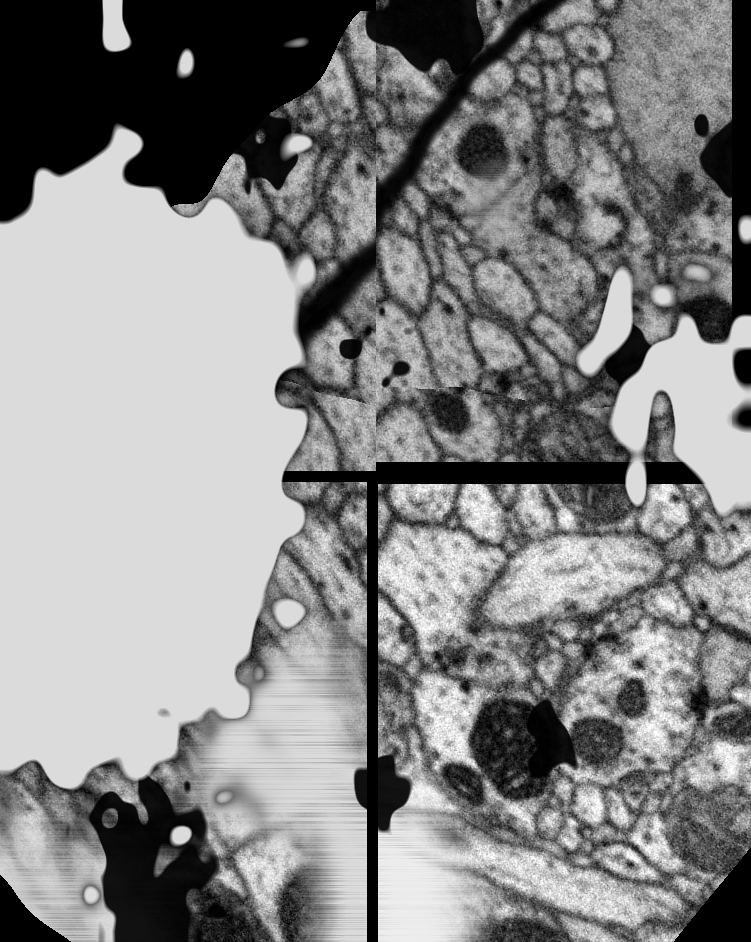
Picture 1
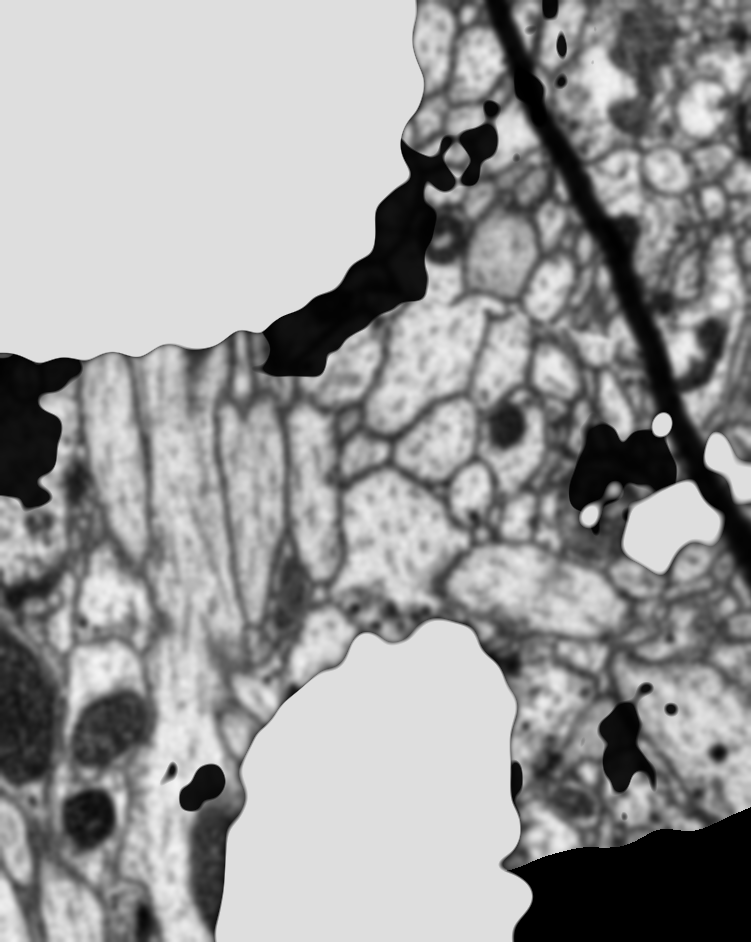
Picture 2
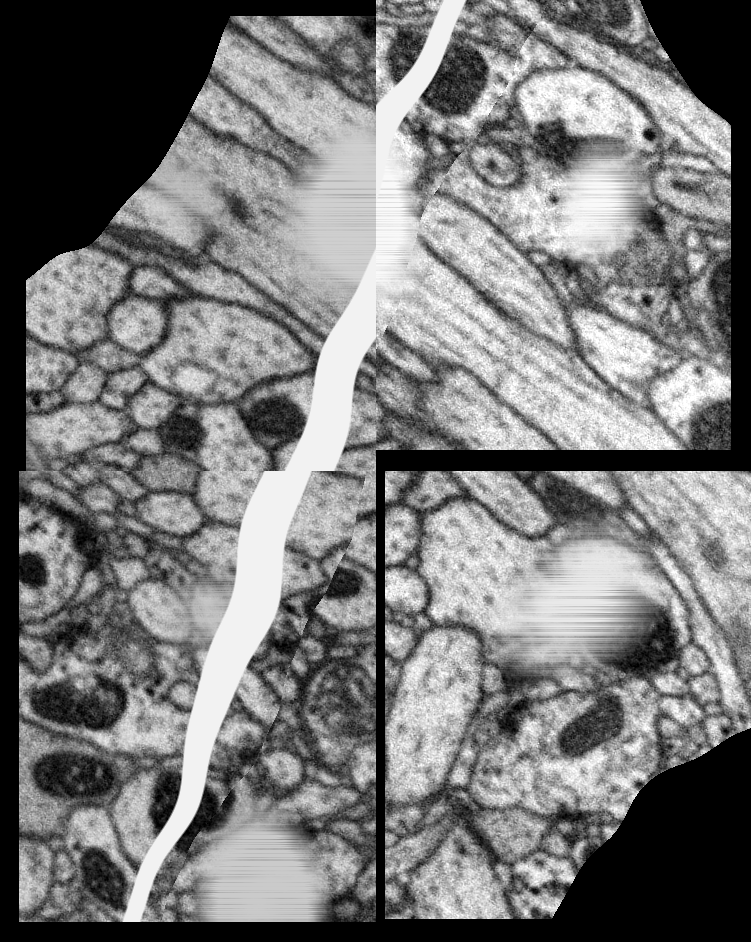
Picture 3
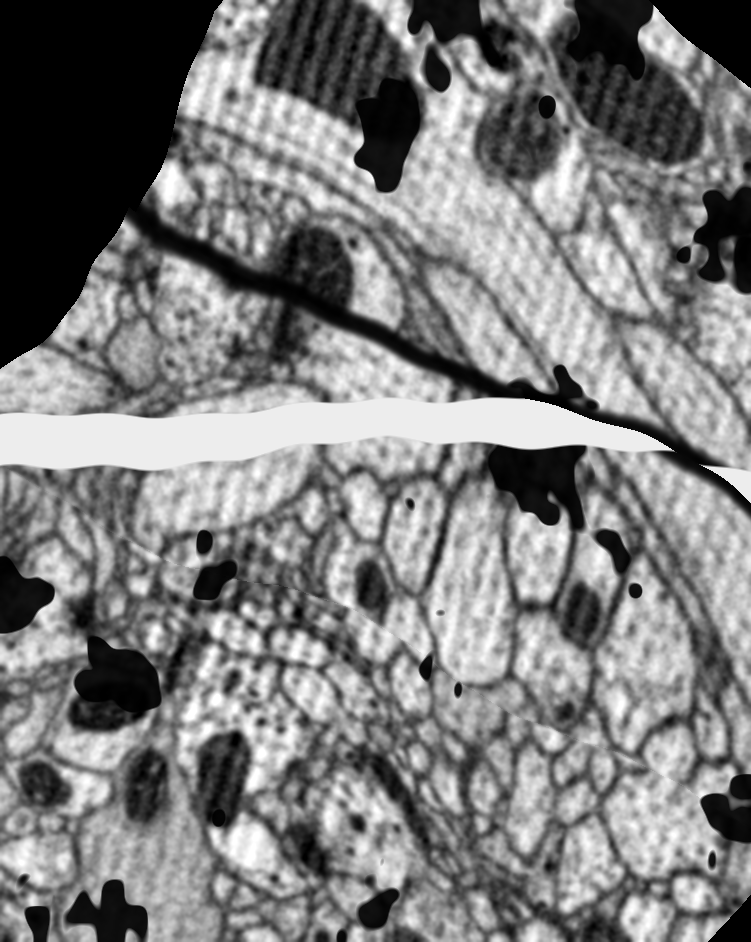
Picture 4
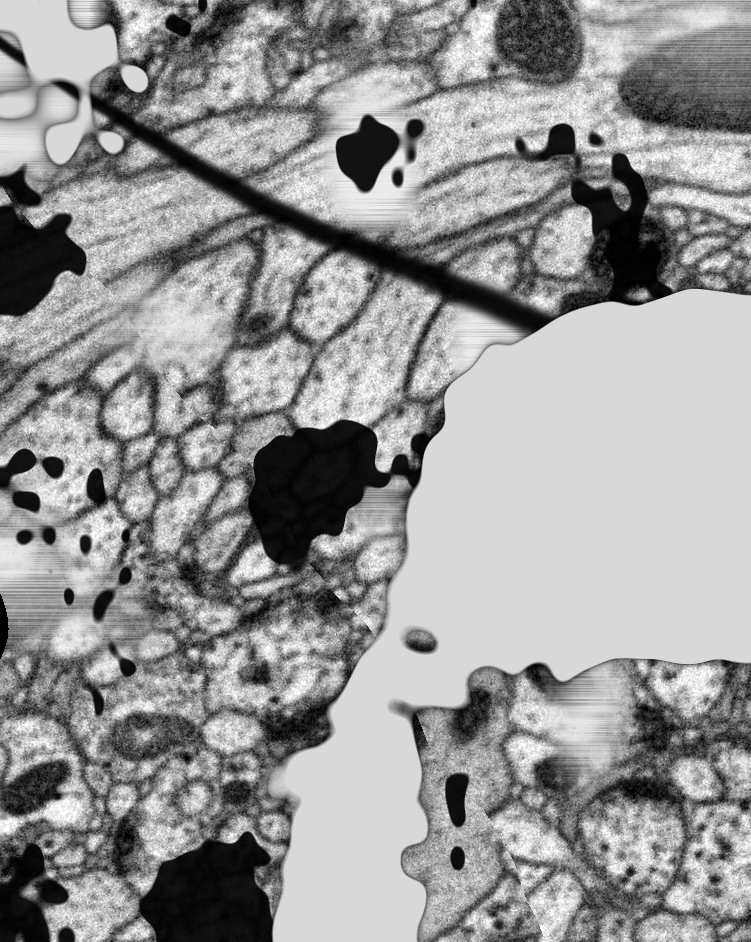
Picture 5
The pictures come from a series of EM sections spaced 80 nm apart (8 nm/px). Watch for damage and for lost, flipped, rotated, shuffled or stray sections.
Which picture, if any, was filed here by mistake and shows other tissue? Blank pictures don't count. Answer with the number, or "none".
none

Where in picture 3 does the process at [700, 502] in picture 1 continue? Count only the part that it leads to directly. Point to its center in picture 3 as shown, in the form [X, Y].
[311, 800]

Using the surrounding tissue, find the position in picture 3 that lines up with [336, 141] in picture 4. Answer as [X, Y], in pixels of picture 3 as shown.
[749, 619]

